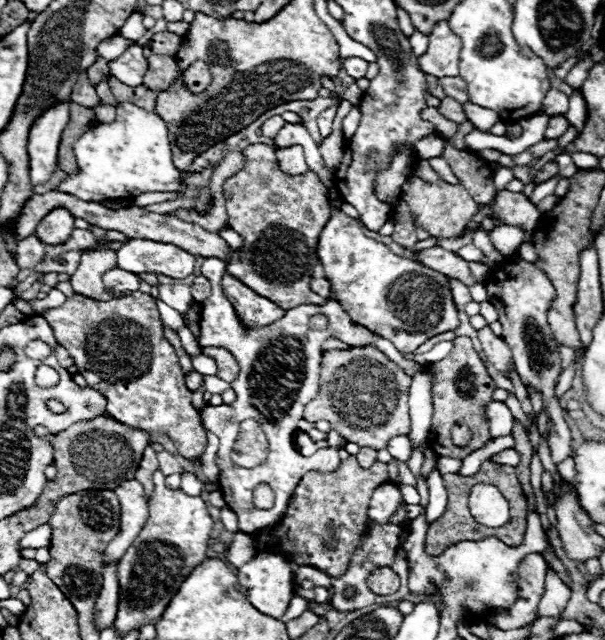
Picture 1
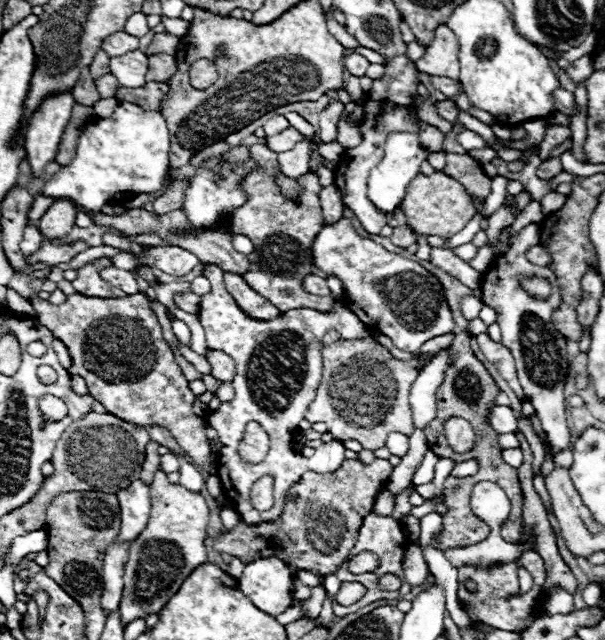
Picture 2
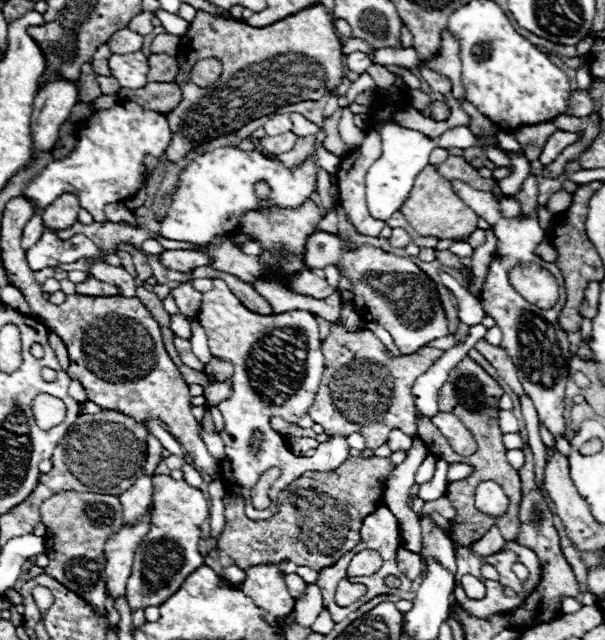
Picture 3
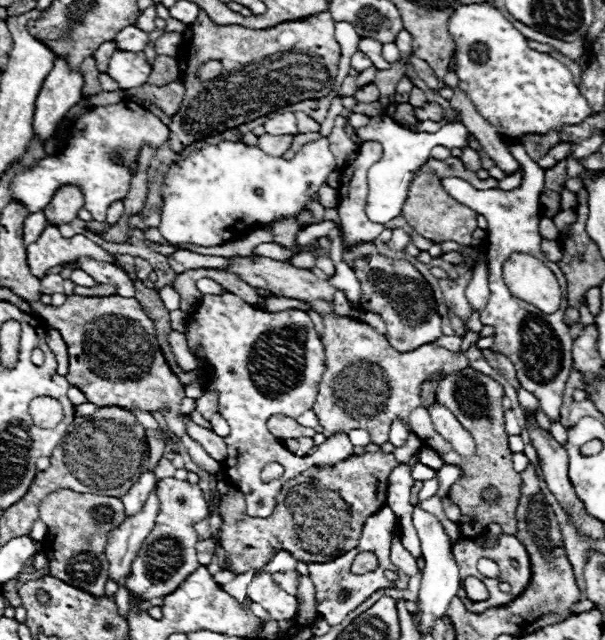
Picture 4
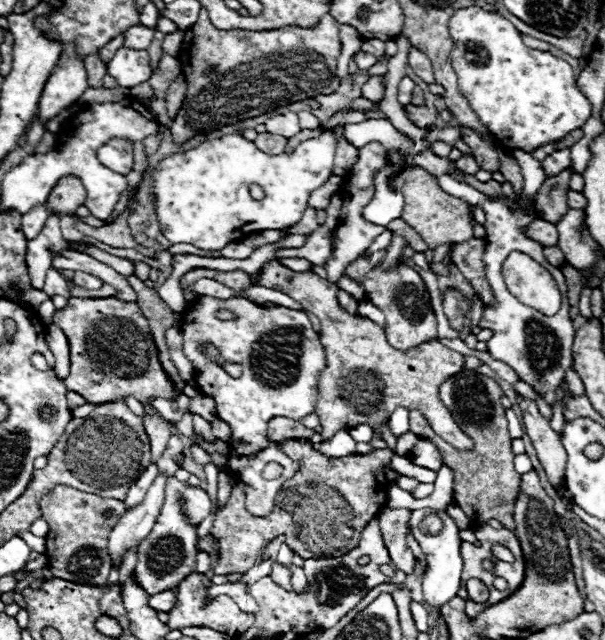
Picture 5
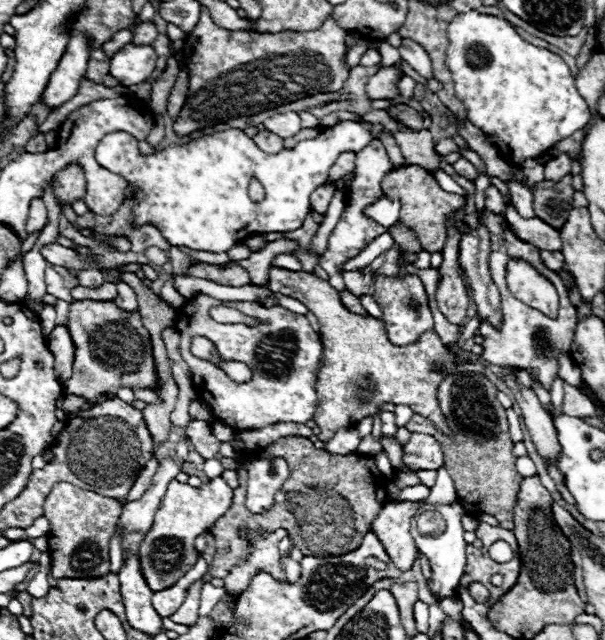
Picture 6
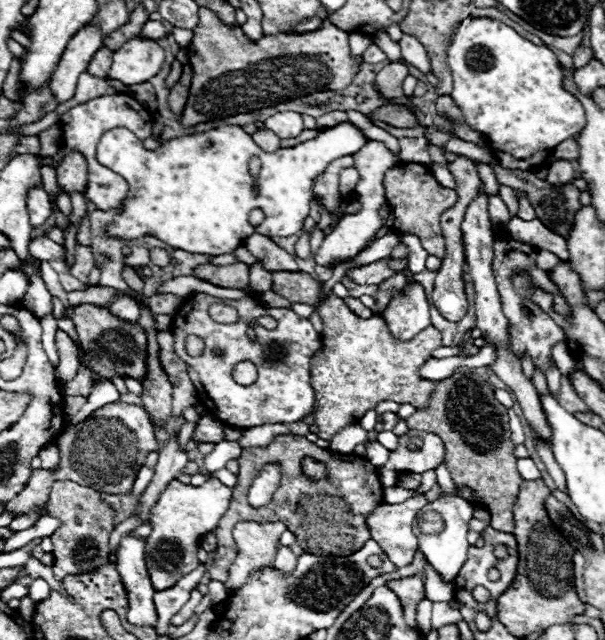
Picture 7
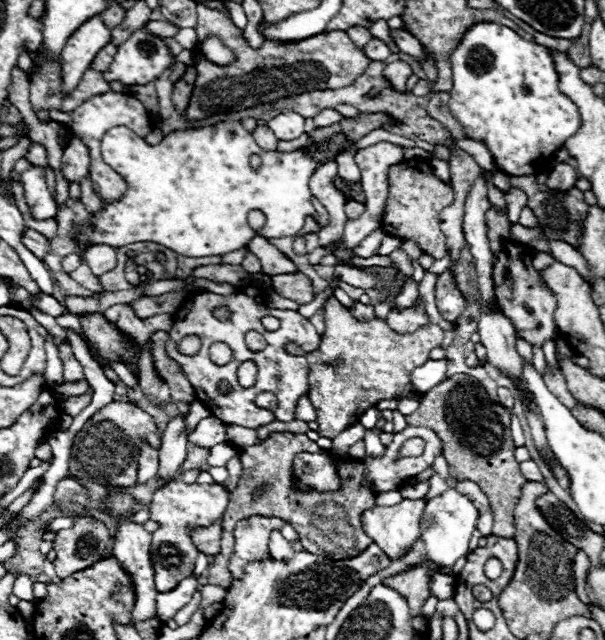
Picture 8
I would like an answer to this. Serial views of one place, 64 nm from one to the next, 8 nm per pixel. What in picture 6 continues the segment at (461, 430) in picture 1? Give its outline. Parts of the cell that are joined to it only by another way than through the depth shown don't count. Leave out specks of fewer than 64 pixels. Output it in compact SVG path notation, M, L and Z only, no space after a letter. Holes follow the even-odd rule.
M270 268L270 284L268 288L272 292L280 292L284 296L290 296L290 298L296 298L300 300L304 306L308 306L308 310L312 314L316 314L318 322L320 322L320 338L322 338L322 346L324 346L324 354L322 354L322 364L318 368L318 384L316 384L316 394L318 394L318 400L330 400L330 402L318 402L318 408L314 412L314 422L316 426L322 430L318 434L318 438L322 442L330 440L334 436L336 430L340 428L348 428L348 424L358 424L364 416L376 416L380 406L386 404L386 402L392 402L392 404L406 404L410 406L416 414L422 414L426 418L430 418L438 430L442 432L448 432L448 426L444 422L444 416L438 408L438 402L436 402L436 390L438 390L438 384L442 382L442 374L434 374L430 370L430 366L434 362L448 362L448 364L454 364L456 356L452 356L446 346L442 344L442 340L438 338L436 332L424 332L424 336L416 342L416 344L410 344L406 348L398 348L394 346L390 340L388 340L388 334L386 334L386 326L382 320L378 318L364 318L364 316L358 316L358 314L352 314L348 308L344 308L342 300L340 300L340 294L326 282L326 280L320 280L318 276L314 274L308 274L308 272L290 272L290 270L284 270L284 268Z

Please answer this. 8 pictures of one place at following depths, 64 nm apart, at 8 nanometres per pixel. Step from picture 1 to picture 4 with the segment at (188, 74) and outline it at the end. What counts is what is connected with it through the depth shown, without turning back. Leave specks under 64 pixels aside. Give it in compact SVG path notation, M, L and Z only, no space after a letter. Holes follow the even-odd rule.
M210 60L210 62L200 66L198 78L202 78L206 82L206 80L212 80L214 76L220 76L220 72L222 72L222 64L218 60Z

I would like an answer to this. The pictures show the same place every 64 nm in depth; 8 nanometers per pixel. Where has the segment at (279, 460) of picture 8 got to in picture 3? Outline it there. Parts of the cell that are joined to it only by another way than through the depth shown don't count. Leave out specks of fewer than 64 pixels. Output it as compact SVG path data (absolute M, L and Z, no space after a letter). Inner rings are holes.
M350 456L344 464L330 472L308 470L280 492L278 514L274 514L270 520L246 518L242 496L226 494L226 526L218 548L228 552L234 564L242 570L280 560L292 560L298 566L308 566L314 570L332 566L340 556L358 544L360 526L364 518L382 504L386 478L394 468L396 464L390 458Z

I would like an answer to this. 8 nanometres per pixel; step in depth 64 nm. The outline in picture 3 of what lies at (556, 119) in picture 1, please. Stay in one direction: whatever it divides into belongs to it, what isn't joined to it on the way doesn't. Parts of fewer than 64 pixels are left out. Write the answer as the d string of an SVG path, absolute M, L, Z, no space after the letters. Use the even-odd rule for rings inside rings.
M556 130L556 132L548 138L548 142L546 142L546 146L544 146L542 154L540 154L540 162L542 162L544 166L546 166L546 164L550 164L550 162L554 162L554 160L556 160L556 156L558 156L558 154L562 154L562 150L564 150L566 146L574 144L574 142L576 142L576 134Z

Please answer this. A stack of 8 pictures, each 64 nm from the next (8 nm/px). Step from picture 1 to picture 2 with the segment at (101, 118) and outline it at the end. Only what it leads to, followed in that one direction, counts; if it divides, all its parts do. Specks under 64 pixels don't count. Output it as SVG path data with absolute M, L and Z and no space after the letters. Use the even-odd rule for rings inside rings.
M100 98L98 104L94 104L96 116L100 116L100 118L108 118L108 116L112 116L112 112L116 110L118 104L120 104L120 102L118 102L116 98Z

